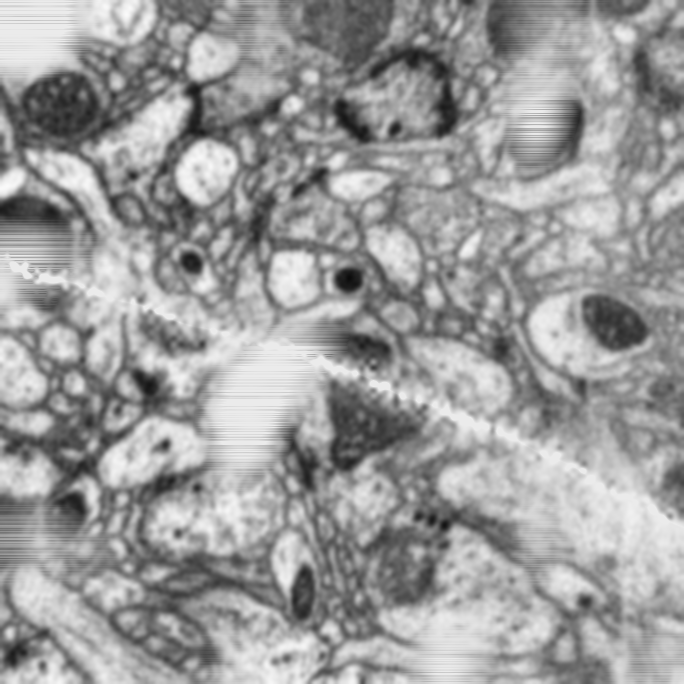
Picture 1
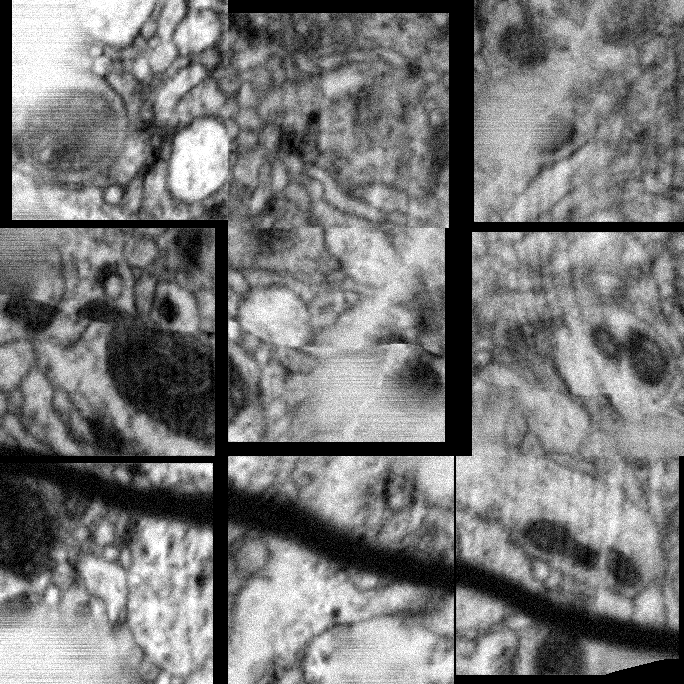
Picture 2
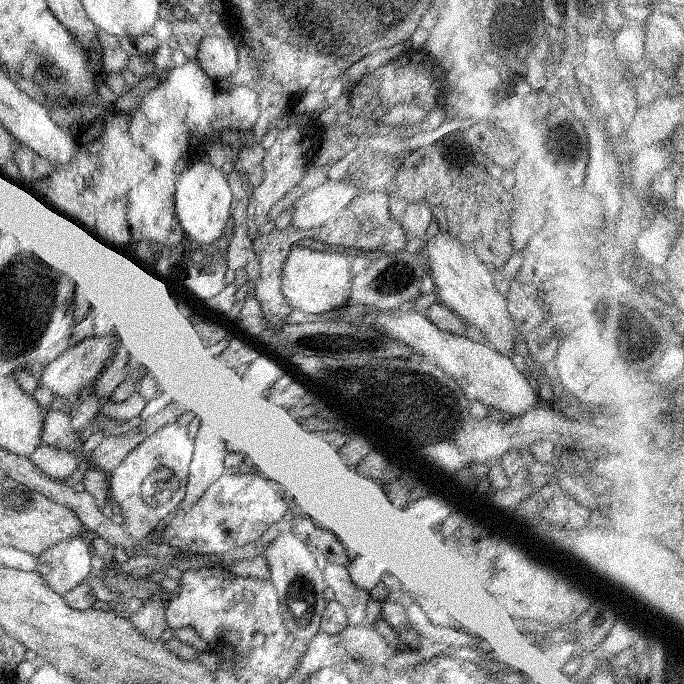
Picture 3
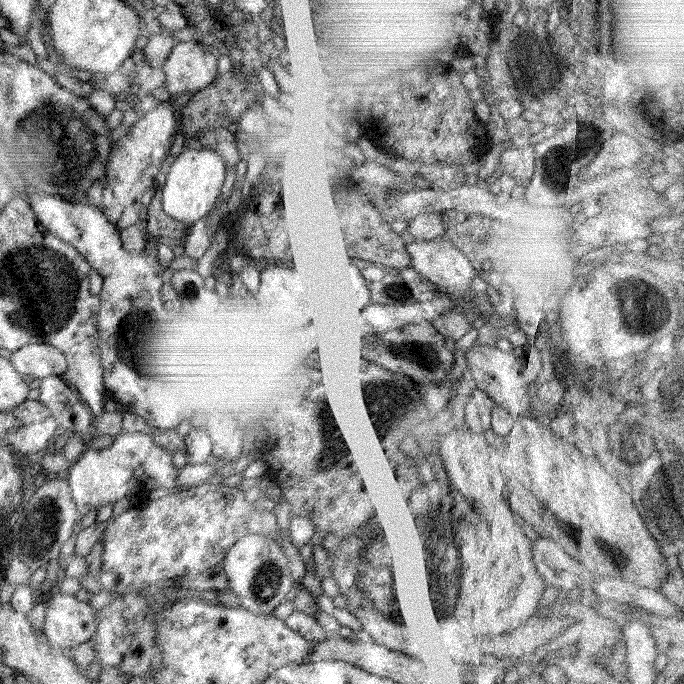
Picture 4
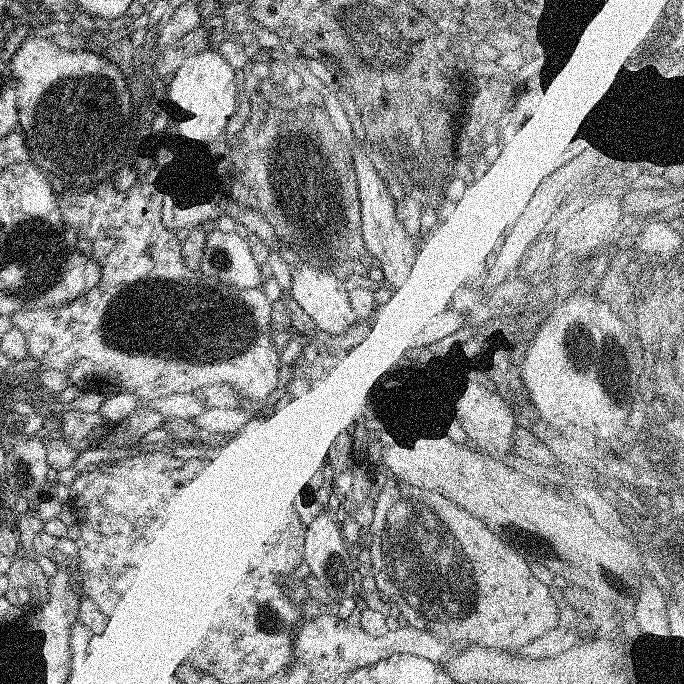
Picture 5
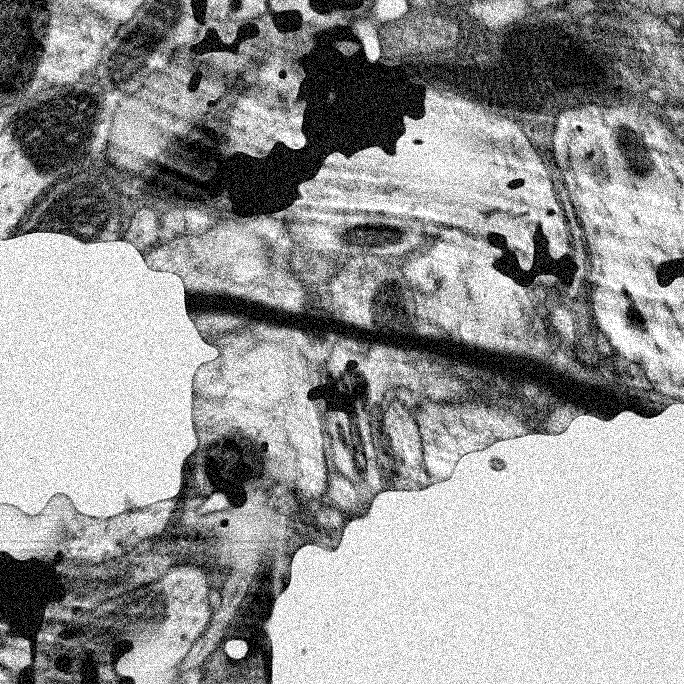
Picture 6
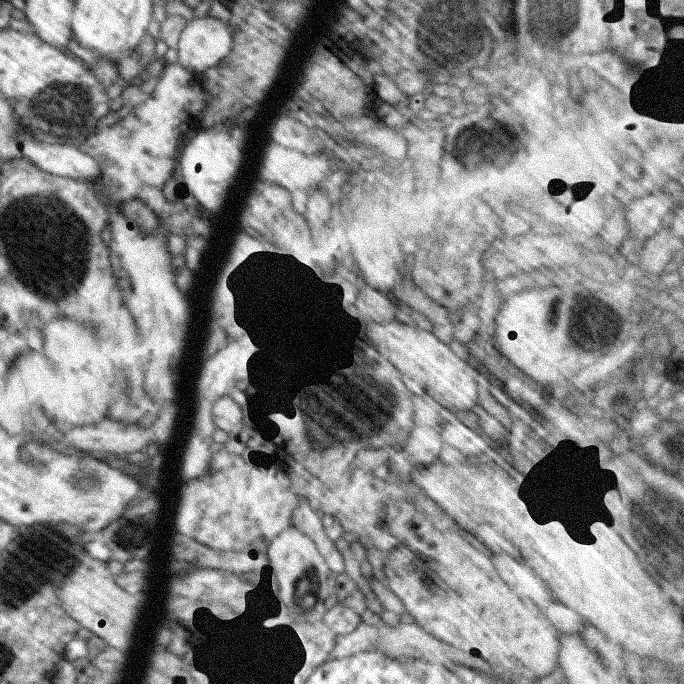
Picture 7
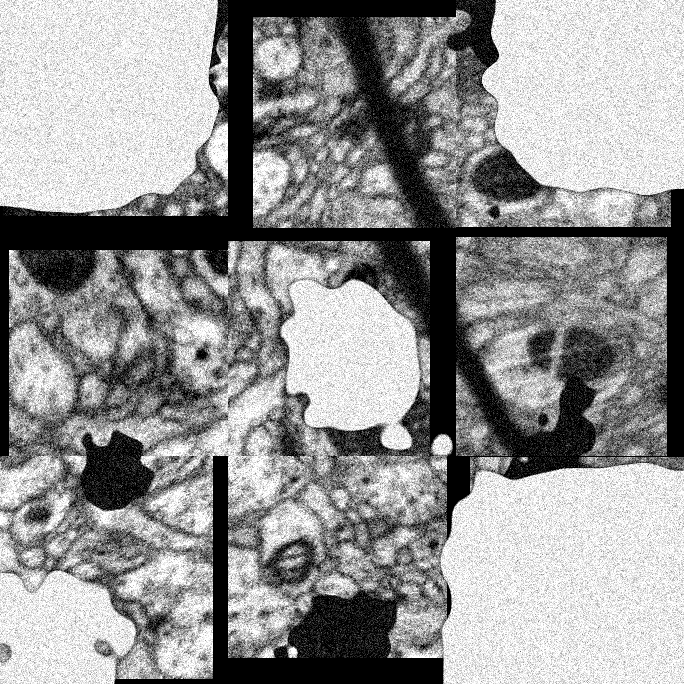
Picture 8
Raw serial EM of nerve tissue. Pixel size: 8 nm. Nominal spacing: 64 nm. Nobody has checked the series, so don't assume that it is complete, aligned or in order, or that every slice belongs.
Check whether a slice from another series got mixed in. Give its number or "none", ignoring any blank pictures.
6

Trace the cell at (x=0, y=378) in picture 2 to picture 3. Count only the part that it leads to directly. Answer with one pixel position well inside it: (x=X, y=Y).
(x=81, y=368)

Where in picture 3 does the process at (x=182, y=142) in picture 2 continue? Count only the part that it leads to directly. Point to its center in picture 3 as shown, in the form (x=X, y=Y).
(x=202, y=206)

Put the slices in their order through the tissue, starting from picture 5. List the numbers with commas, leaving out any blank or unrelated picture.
5, 2, 4, 1, 7, 8, 3

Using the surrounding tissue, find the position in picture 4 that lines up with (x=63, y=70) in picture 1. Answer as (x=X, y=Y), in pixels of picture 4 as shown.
(x=46, y=103)

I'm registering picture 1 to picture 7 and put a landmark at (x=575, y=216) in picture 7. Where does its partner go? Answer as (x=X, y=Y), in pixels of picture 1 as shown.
(x=585, y=217)

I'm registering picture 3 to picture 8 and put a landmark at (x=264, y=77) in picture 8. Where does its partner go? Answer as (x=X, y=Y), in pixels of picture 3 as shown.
(x=202, y=74)

